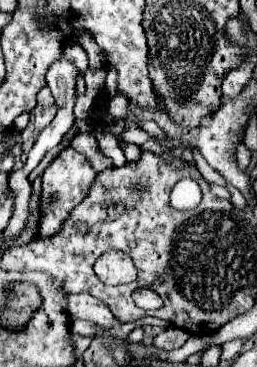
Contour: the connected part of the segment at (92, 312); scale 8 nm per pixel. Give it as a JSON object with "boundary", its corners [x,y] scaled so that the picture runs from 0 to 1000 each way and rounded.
{"boundary":[[[268,801],[268,856],[276,866],[323,866],[346,877],[370,877],[385,888],[409,888],[432,899],[432,916],[463,921],[471,932],[486,932],[494,910],[545,888],[623,888],[658,891],[661,880],[591,861],[568,861],[521,877],[490,883],[455,883],[455,872],[440,866],[432,845],[377,812],[346,807],[346,801]]]}

